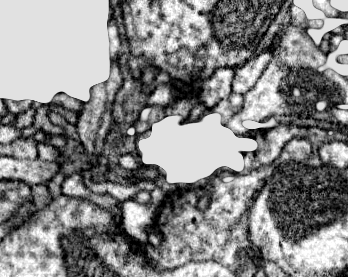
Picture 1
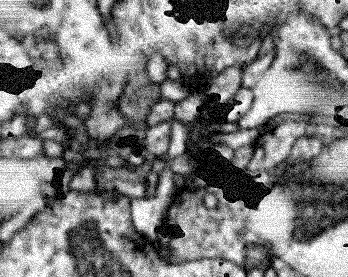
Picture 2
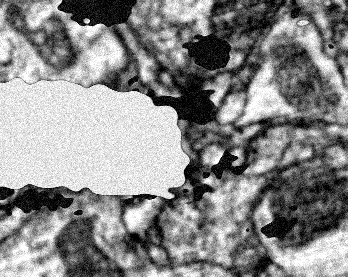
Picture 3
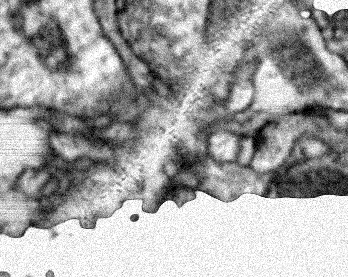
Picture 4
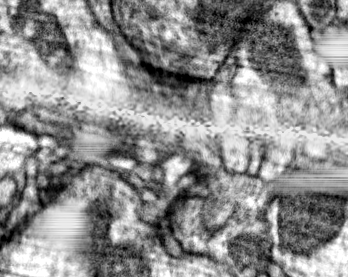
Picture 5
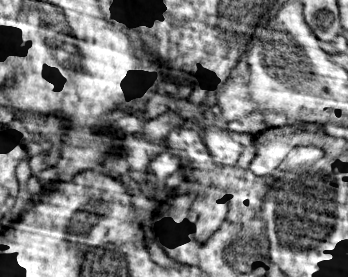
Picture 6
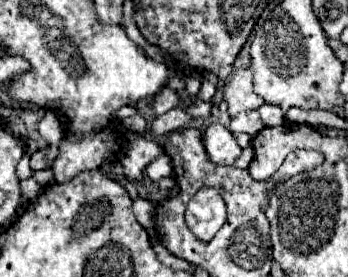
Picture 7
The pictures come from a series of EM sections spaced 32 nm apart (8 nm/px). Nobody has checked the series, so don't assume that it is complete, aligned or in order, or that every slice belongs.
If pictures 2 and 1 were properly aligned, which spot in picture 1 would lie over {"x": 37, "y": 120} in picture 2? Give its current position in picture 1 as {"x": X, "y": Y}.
{"x": 29, "y": 124}

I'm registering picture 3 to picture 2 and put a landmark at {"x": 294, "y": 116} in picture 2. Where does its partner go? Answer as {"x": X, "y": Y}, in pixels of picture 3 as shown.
{"x": 285, "y": 119}

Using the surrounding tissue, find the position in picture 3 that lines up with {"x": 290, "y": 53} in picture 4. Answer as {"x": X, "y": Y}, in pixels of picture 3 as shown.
{"x": 287, "y": 58}

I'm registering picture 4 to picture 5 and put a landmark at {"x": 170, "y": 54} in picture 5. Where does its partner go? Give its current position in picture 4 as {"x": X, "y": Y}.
{"x": 181, "y": 66}

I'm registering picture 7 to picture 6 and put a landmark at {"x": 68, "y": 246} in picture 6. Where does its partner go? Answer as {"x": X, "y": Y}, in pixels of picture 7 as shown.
{"x": 69, "y": 249}

